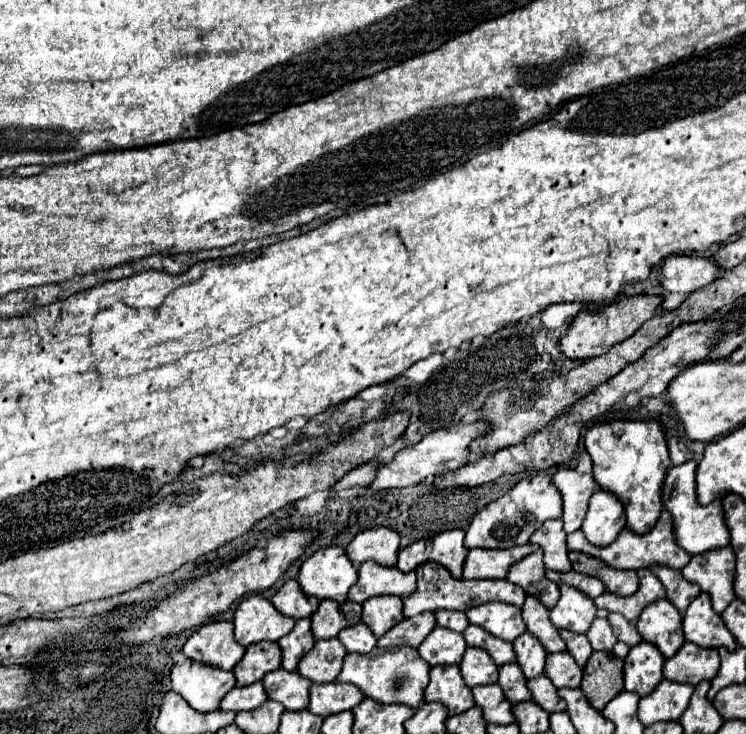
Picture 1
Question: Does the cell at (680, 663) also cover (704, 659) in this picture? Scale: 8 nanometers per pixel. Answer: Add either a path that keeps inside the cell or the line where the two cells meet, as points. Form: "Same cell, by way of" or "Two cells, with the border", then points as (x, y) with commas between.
Same cell, by way of (699, 663)

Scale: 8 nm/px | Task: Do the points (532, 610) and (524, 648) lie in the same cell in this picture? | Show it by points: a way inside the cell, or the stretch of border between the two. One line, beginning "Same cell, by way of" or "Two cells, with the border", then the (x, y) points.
Two cells, with the border (527, 631), (529, 632), (529, 634), (535, 636), (535, 638), (537, 638), (539, 642), (541, 642), (543, 648), (545, 648), (548, 654)

